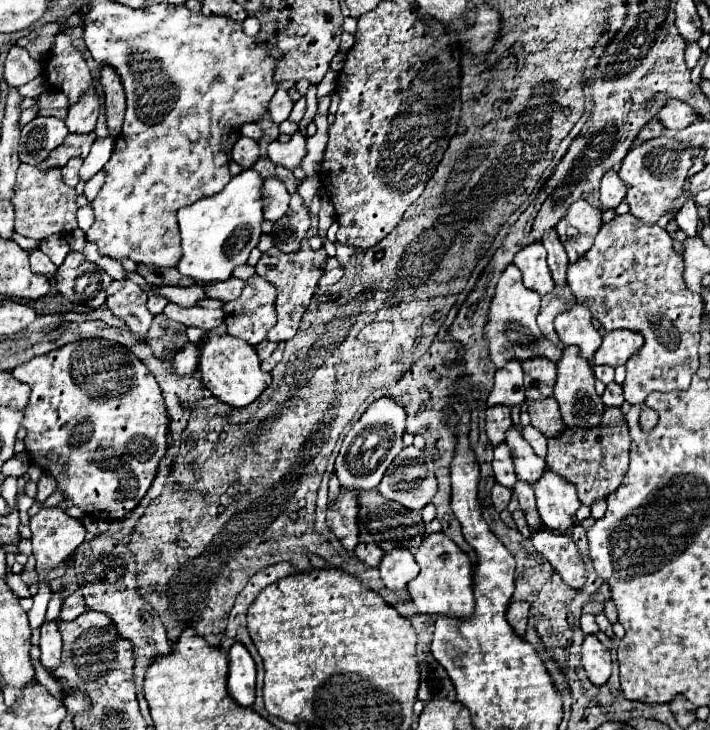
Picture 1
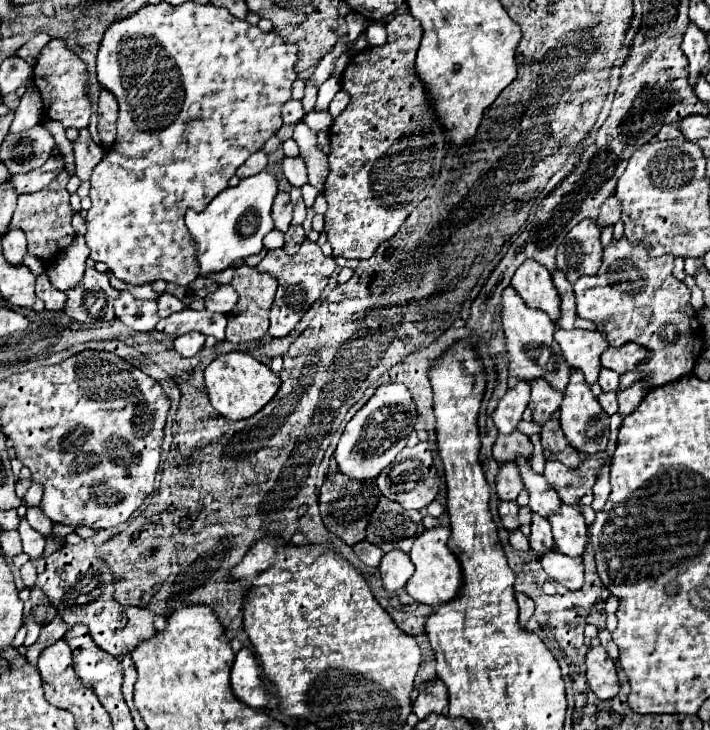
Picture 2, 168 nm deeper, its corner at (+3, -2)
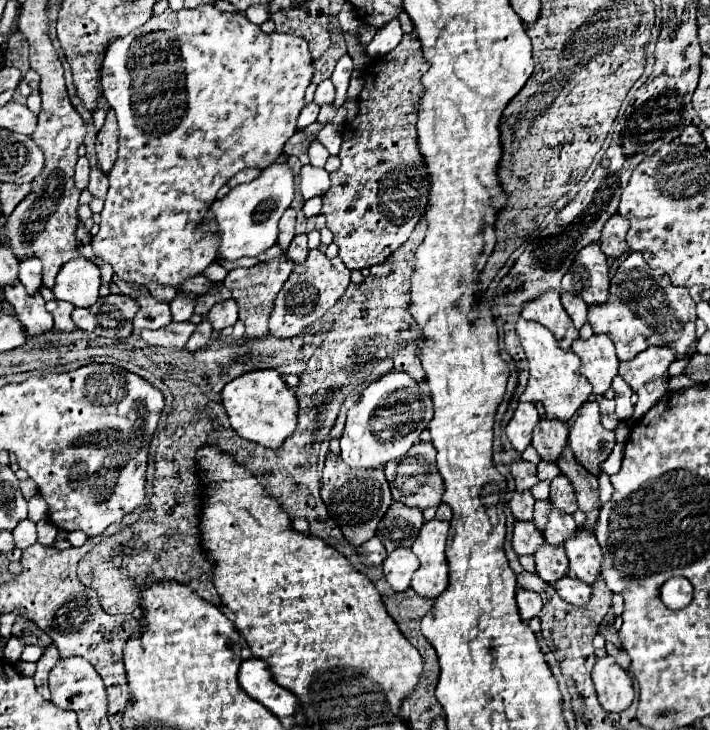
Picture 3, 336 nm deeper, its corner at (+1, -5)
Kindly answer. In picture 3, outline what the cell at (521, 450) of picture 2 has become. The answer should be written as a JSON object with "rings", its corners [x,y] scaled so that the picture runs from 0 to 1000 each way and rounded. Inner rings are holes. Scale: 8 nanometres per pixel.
{"rings":[[[735,627],[724,630],[718,636],[718,649],[724,652],[724,660],[727,660],[727,671],[735,674],[735,671],[746,671],[752,663],[758,663],[758,652],[755,652],[755,636],[749,633],[741,633]]]}

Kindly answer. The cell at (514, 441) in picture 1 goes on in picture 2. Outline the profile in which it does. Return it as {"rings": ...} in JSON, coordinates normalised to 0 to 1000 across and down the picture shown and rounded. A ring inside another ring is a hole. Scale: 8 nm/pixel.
{"rings":[[[732,626],[727,634],[730,634],[732,651],[735,651],[738,667],[746,673],[746,695],[749,695],[749,700],[761,703],[761,708],[772,711],[792,692],[786,675],[769,662],[769,656],[763,651],[749,645],[749,640],[744,637],[744,632],[738,632],[738,626]]]}

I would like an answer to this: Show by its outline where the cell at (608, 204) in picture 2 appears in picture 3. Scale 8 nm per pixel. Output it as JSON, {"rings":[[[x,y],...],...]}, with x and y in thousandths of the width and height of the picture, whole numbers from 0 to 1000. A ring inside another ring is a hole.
{"rings":[[[873,293],[859,296],[859,301],[848,312],[848,329],[845,329],[848,345],[862,353],[873,353],[879,345],[885,345],[887,340],[879,329],[882,318],[885,318],[885,301],[876,299]]]}

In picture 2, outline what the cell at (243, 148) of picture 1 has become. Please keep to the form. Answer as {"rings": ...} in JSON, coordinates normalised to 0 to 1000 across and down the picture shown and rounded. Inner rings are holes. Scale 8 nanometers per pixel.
{"rings":[[[363,207],[363,210],[352,212],[352,215],[335,229],[335,237],[332,237],[332,240],[335,240],[338,245],[344,245],[344,242],[349,242],[349,240],[361,240],[361,237],[372,234],[375,223],[377,223],[377,212],[375,212],[372,207]]]}

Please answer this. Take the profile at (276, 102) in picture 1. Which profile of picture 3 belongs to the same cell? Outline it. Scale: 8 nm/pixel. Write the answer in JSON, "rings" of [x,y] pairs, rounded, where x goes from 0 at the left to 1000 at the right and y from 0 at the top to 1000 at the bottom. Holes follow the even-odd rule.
{"rings":[[[442,140],[434,142],[434,145],[428,145],[425,153],[423,153],[423,159],[420,159],[420,175],[431,175],[434,170],[439,170],[445,164],[445,159],[448,159],[448,151],[451,151],[451,145],[442,142]]]}

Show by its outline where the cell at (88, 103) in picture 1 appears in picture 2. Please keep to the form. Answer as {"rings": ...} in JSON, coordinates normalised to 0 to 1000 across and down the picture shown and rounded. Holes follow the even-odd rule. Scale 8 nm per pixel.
{"rings":[[[113,177],[113,188],[104,196],[104,212],[107,212],[107,240],[113,242],[113,248],[124,248],[130,232],[146,215],[146,204],[130,193],[124,177]]]}

